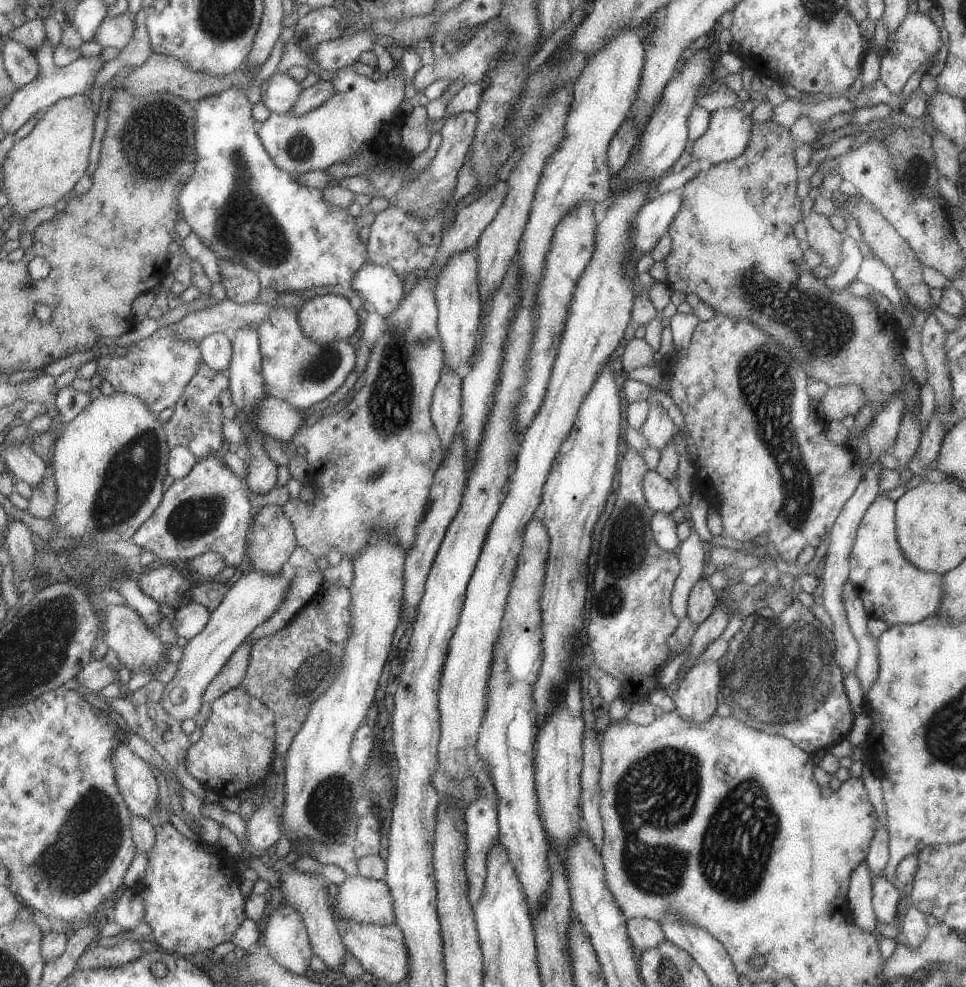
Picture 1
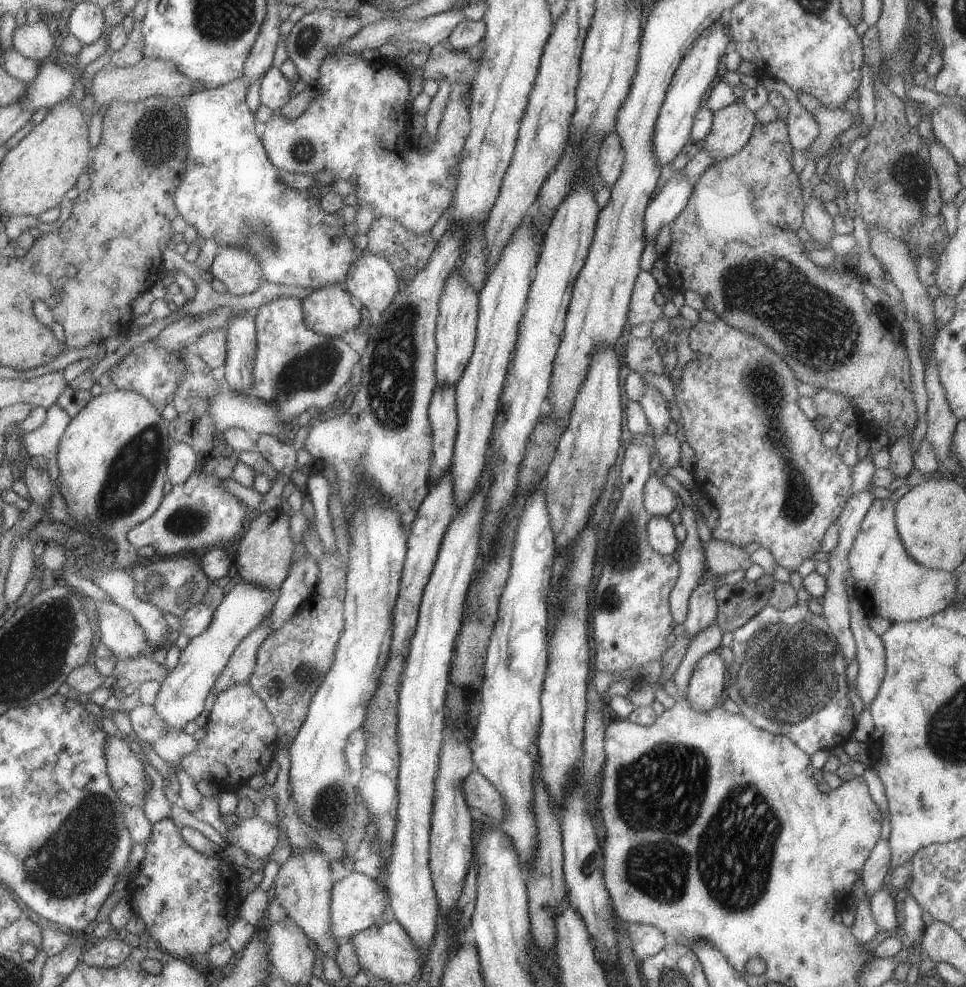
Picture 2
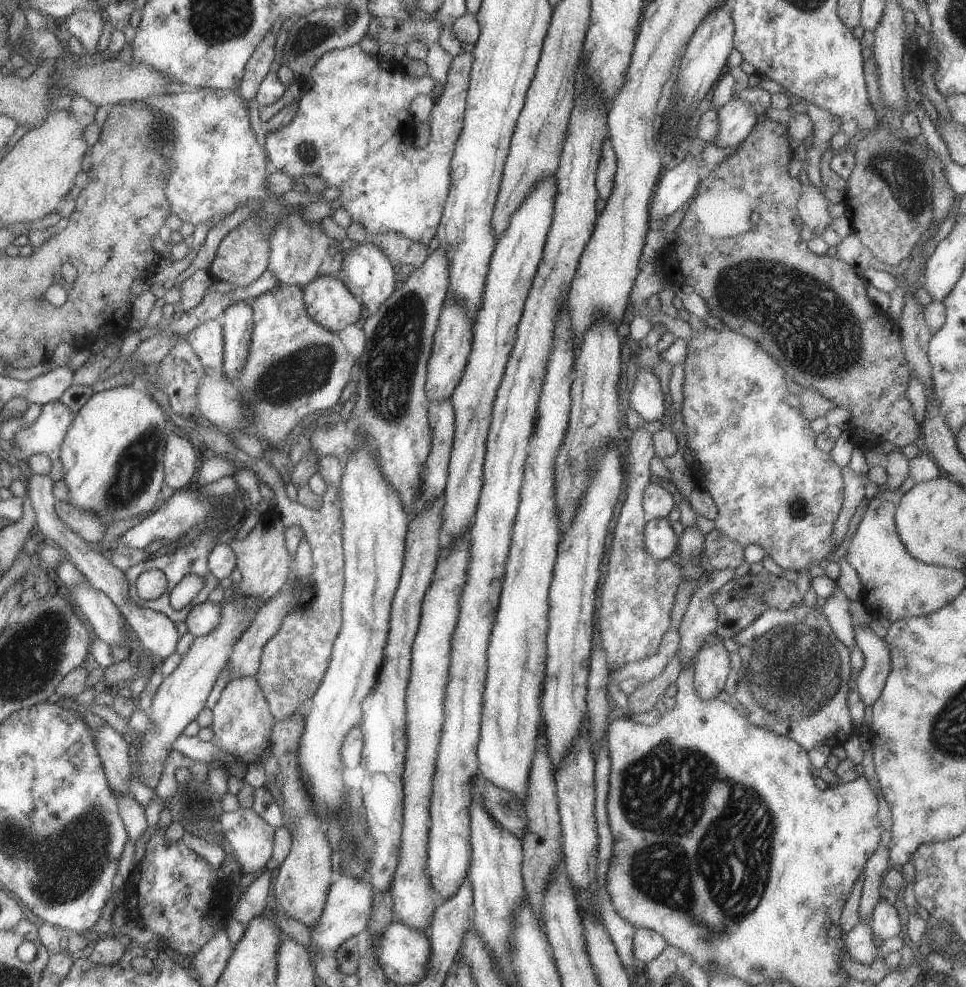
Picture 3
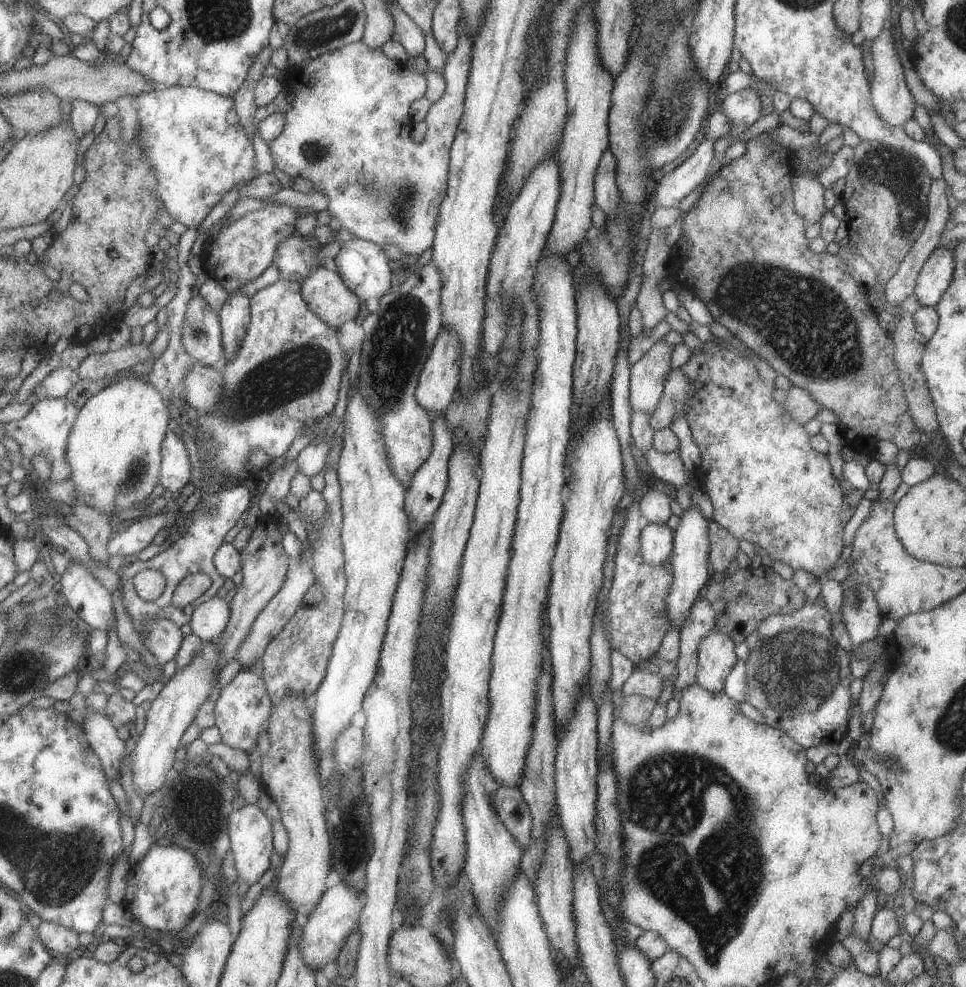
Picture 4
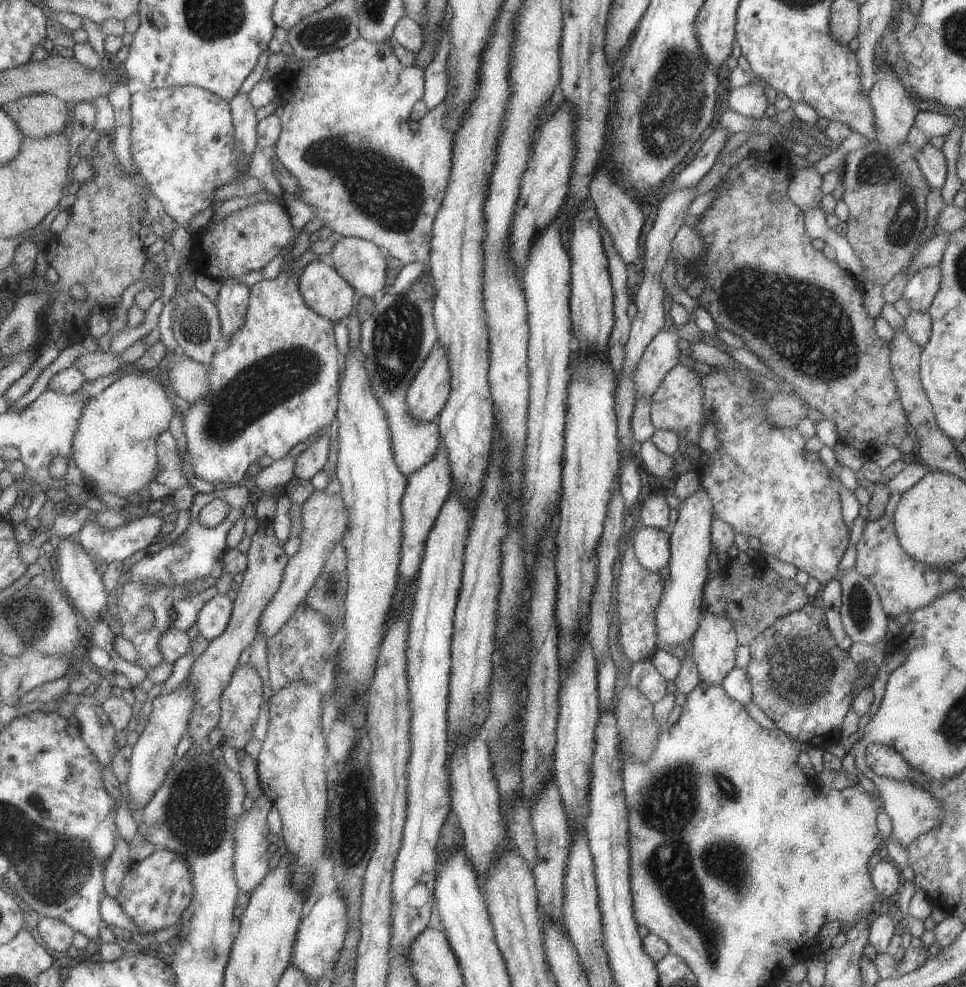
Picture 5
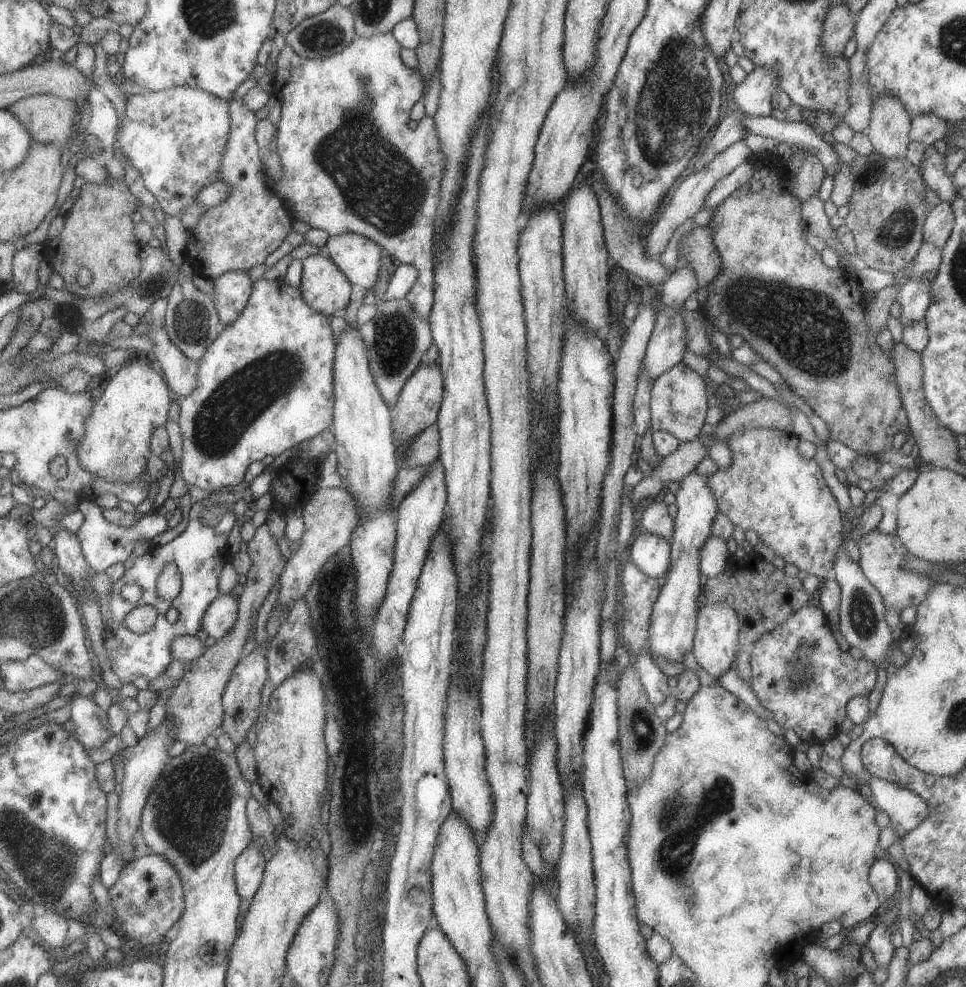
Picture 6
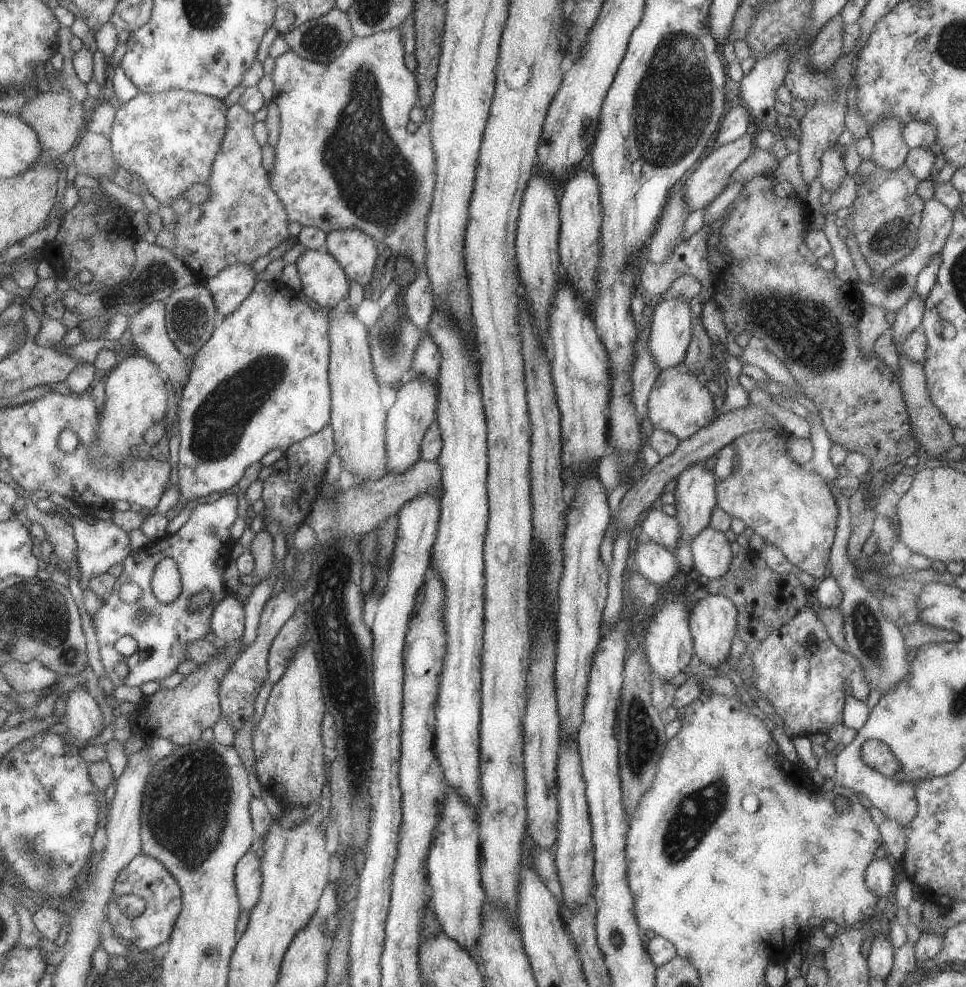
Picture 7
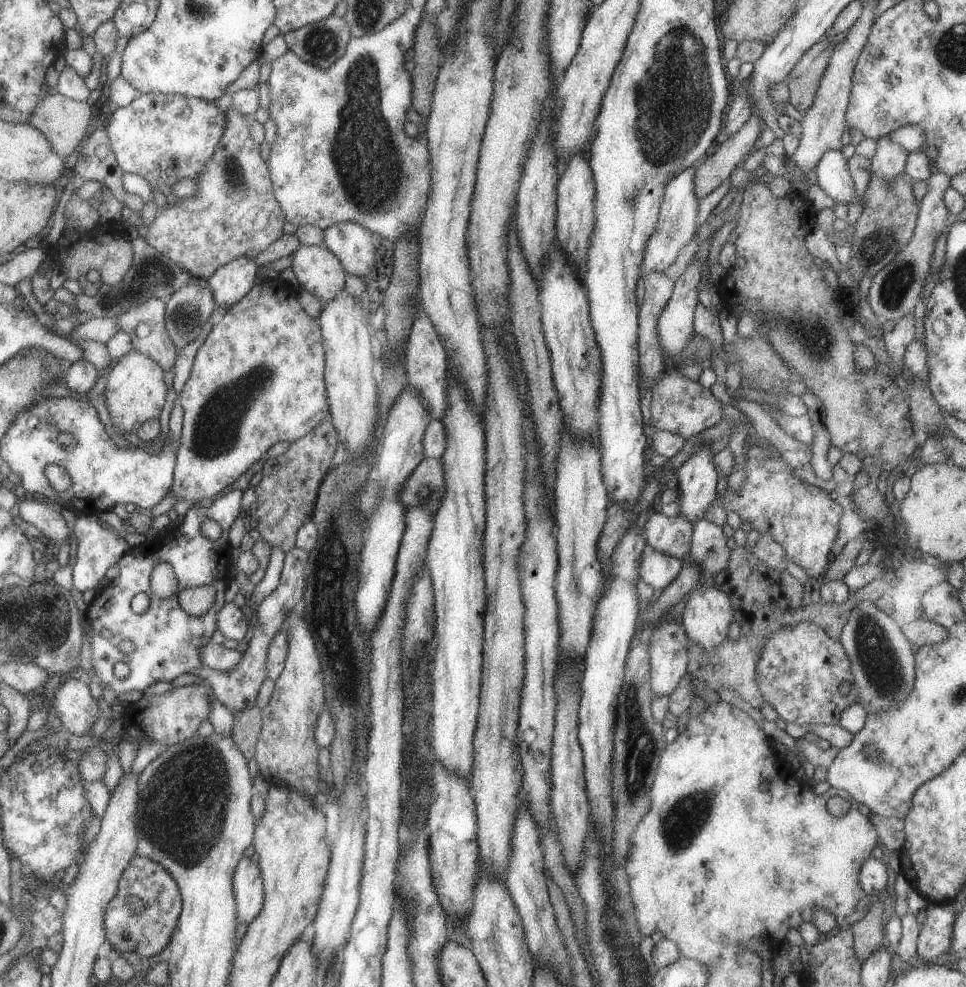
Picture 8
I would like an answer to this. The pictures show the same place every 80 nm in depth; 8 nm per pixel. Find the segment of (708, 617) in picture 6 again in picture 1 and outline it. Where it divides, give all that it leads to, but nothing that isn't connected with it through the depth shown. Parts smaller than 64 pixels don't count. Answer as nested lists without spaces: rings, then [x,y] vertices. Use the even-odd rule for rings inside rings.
[[[715,661],[693,665],[669,694],[674,710],[691,723],[704,723],[719,703],[720,668]]]

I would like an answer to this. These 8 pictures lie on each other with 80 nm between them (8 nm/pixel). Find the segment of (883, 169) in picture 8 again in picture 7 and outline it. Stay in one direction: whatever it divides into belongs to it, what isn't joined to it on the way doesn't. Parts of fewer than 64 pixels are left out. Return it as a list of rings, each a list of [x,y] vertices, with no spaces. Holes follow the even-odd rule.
[[[888,116],[879,119],[868,129],[872,142],[870,159],[877,166],[892,171],[904,164],[909,149],[902,139],[904,126],[899,119]]]

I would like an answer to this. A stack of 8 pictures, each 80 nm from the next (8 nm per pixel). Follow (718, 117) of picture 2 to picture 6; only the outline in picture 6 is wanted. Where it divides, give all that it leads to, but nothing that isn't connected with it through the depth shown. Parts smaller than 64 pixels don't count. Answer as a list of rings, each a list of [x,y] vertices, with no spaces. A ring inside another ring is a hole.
[[[755,67],[733,90],[733,102],[737,105],[737,110],[751,116],[770,116],[771,99],[775,98],[777,92],[776,84],[777,77],[772,70]]]

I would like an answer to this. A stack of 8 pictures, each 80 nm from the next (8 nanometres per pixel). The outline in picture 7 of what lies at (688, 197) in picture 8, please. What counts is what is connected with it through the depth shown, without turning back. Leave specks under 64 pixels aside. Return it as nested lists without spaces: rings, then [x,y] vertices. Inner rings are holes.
[[[682,186],[677,187],[669,202],[666,202],[665,212],[658,221],[655,232],[649,238],[650,242],[643,248],[645,259],[652,263],[662,263],[670,256],[670,246],[681,232],[681,226],[689,214],[682,196]]]

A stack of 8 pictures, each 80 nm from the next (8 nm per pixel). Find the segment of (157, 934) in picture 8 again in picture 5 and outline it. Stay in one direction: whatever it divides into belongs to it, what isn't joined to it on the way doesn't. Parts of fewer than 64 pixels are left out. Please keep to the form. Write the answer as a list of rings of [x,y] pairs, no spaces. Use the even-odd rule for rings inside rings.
[[[155,848],[141,861],[134,861],[124,874],[115,900],[142,932],[175,926],[192,899],[191,873],[187,861],[172,850]]]

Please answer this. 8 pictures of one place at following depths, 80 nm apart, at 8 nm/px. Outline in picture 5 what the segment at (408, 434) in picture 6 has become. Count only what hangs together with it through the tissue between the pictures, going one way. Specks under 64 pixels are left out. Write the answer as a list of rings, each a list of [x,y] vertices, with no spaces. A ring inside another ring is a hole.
[[[437,342],[408,384],[405,414],[418,421],[436,422],[450,393],[449,379],[448,358]]]

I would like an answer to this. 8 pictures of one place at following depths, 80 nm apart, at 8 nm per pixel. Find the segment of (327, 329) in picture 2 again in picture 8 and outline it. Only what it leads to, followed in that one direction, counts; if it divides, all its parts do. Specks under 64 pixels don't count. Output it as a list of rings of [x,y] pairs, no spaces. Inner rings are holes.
[[[299,243],[291,257],[290,267],[298,289],[307,290],[321,302],[333,300],[343,290],[346,272],[337,257],[324,245]]]

